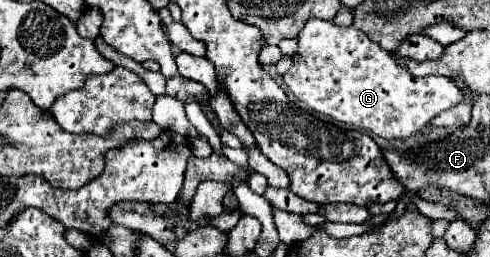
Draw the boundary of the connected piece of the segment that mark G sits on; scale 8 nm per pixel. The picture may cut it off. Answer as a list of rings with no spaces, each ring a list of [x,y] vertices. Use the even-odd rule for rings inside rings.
[[[311,18],[305,28],[299,34],[299,48],[293,56],[293,66],[283,74],[277,76],[275,65],[263,64],[263,69],[270,76],[276,78],[282,83],[289,100],[301,108],[301,110],[310,112],[315,111],[332,120],[342,122],[349,127],[371,132],[381,138],[407,138],[415,132],[419,132],[433,116],[439,112],[445,112],[457,104],[461,104],[461,90],[445,76],[425,76],[417,78],[411,76],[405,68],[397,66],[395,60],[387,50],[381,50],[373,40],[369,40],[367,34],[361,34],[361,30],[349,26],[349,28],[339,28],[333,22],[317,20]]]

